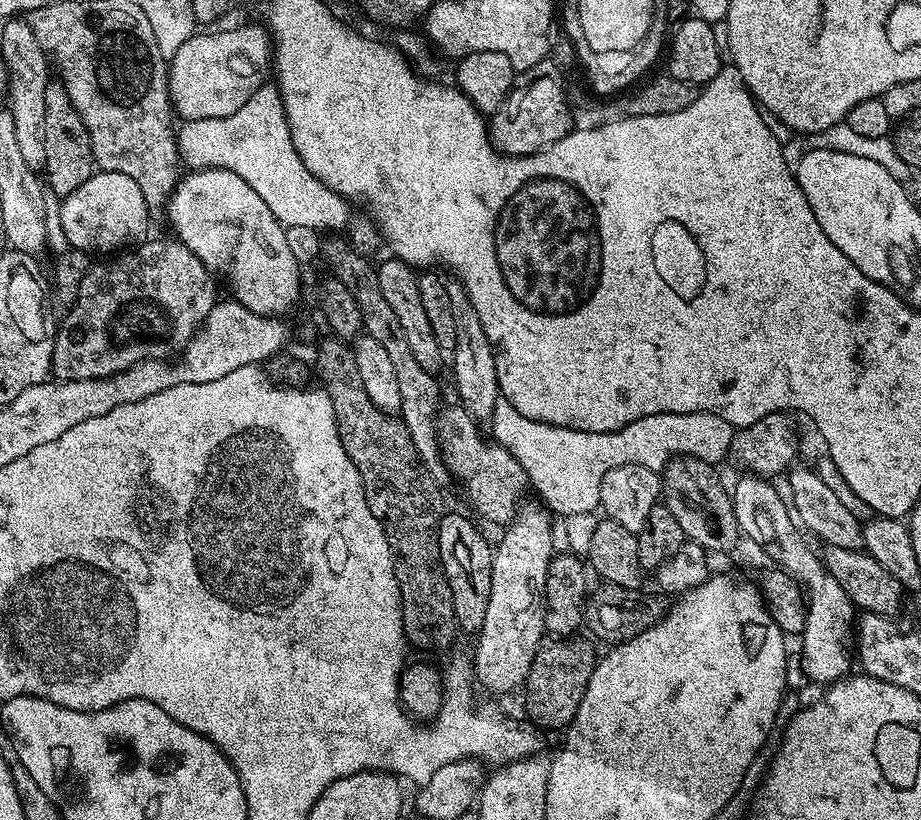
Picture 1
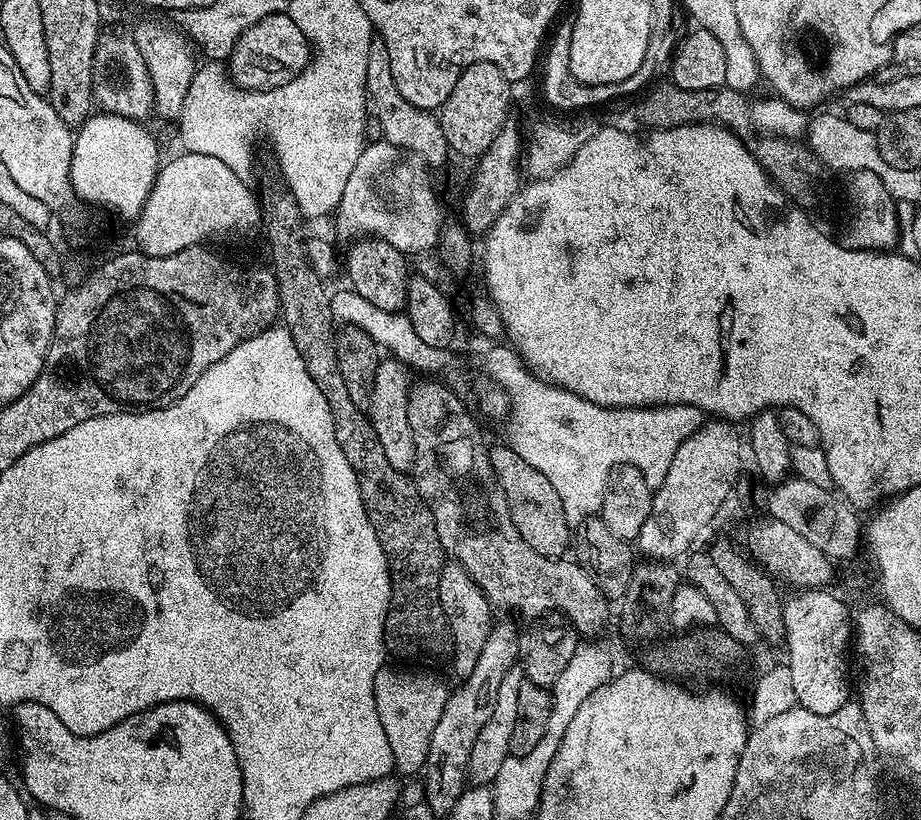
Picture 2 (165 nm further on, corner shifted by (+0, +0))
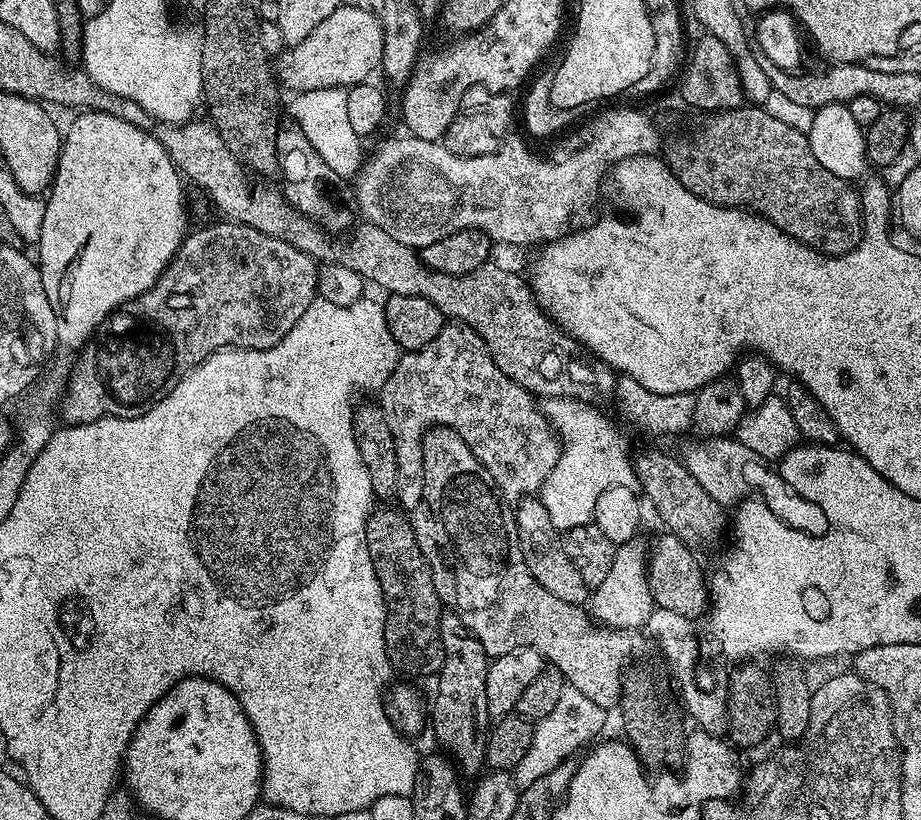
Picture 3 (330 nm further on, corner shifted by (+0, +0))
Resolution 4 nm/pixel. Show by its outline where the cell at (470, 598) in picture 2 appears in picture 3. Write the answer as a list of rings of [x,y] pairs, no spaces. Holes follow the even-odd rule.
[[[445,611],[440,618],[444,647],[442,670],[438,674],[436,697],[430,700],[430,728],[443,751],[454,761],[465,777],[475,777],[485,767],[484,751],[488,745],[490,717],[486,702],[486,674],[490,658],[482,650],[482,642],[466,630],[458,614]]]

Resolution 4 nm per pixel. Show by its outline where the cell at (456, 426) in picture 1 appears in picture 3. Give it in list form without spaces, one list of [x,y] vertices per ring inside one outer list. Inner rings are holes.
[[[535,495],[526,496],[515,505],[514,515],[522,558],[527,562],[530,574],[534,574],[534,578],[538,578],[538,582],[546,586],[550,594],[562,598],[562,602],[583,605],[589,599],[590,589],[586,582],[582,582],[582,574],[578,574],[574,562],[570,562],[570,558],[565,554],[561,541],[551,540],[556,527],[554,522],[550,522],[550,514],[543,502]]]

